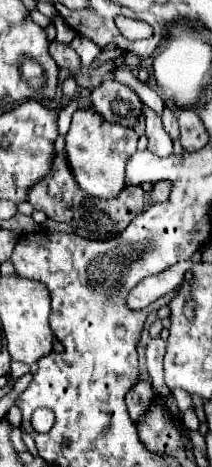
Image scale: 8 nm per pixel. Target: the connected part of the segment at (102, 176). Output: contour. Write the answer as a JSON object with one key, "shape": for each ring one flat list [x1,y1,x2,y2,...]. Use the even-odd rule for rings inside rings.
{"shape":[[80,108,66,134,66,158,78,188,96,198,116,198,124,186,124,166,136,152,138,132,106,122,94,108]]}

